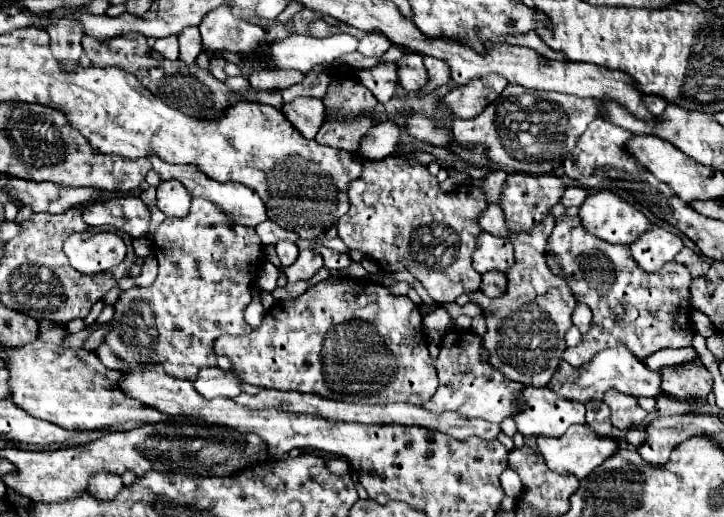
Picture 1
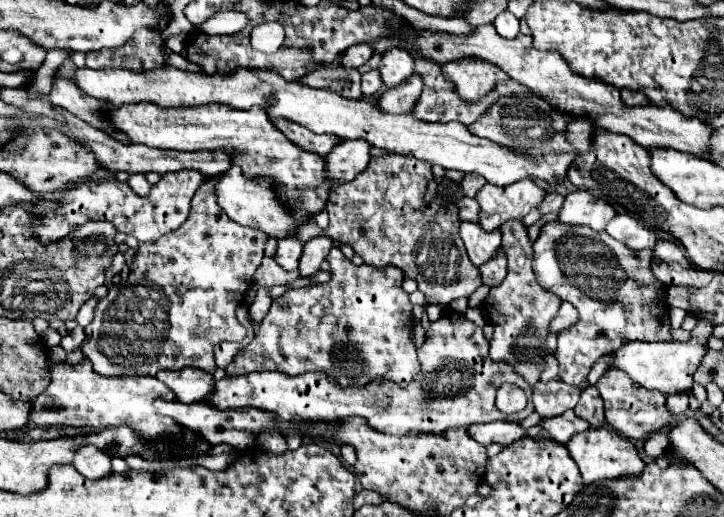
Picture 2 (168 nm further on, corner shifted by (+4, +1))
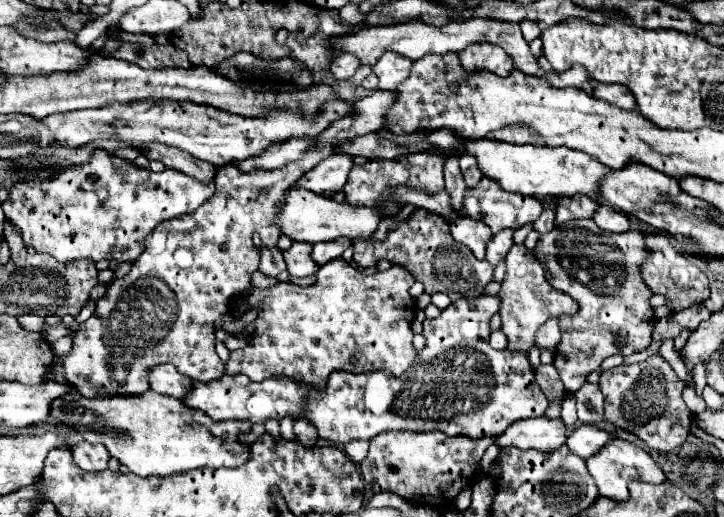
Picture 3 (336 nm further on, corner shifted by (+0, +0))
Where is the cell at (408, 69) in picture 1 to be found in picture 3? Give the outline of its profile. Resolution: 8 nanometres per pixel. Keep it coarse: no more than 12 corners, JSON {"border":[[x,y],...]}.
{"border":[[385,52],[371,66],[381,90],[395,90],[409,76],[413,62]]}

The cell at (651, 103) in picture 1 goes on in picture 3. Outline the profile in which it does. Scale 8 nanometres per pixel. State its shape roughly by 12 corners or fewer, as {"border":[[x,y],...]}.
{"border":[[597,84],[593,96],[623,110],[637,108],[623,84]]}

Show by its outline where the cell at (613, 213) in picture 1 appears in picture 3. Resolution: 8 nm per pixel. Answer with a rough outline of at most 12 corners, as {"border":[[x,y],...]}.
{"border":[[553,196],[557,226],[593,218],[599,204],[587,196]]}

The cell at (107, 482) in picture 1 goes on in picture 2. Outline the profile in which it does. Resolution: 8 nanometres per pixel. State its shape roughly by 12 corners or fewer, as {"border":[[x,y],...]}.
{"border":[[93,445],[77,451],[73,467],[91,481],[111,473],[111,459]]}

